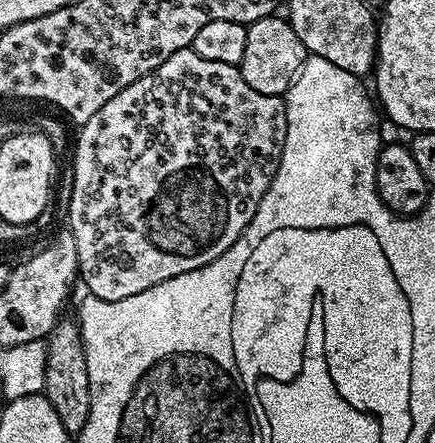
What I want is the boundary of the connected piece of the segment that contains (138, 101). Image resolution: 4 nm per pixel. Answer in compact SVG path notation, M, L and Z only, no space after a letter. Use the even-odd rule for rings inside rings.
M188 47L182 52L171 54L171 58L167 58L167 62L163 62L154 72L148 72L131 86L119 90L119 94L115 94L107 106L99 109L86 124L80 125L78 132L81 133L77 136L77 153L73 156L73 189L69 192L67 228L75 238L77 270L80 283L85 283L84 291L100 300L115 302L131 298L131 294L139 294L159 282L167 282L167 278L199 270L219 258L219 254L226 252L236 242L257 212L263 194L267 194L277 173L283 142L287 138L287 114L284 99L271 94L259 94L259 90L247 86L240 67L223 62L207 62L207 58L199 58L199 54Z

